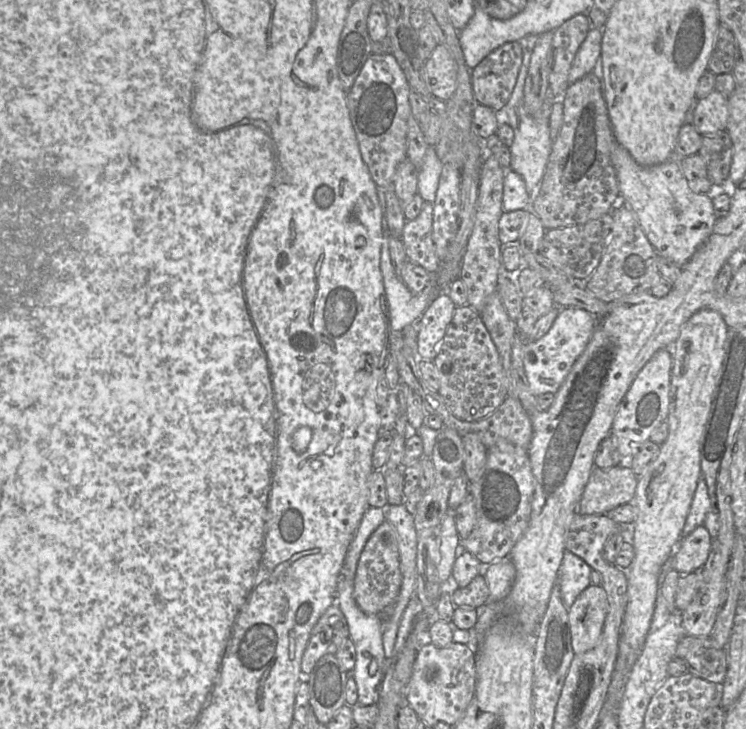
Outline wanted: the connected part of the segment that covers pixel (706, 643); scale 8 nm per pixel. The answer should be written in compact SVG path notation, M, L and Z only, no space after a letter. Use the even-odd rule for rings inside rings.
M684 636L678 643L676 657L685 661L689 673L723 684L728 667L727 650L713 647L710 636Z

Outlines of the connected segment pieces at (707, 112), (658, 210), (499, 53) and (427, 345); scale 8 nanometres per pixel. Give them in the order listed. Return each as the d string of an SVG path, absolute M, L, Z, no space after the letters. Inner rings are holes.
M713 90L700 99L694 111L693 125L703 136L724 131L729 120L728 97Z
M615 142L611 160L617 175L620 200L636 213L642 230L657 254L679 266L685 265L709 237L718 220L712 199L706 194L692 191L682 173L680 159L674 155L661 164L643 166Z
M518 41L505 43L471 70L471 84L477 104L501 110L516 85L523 52Z
M446 292L437 295L418 322L416 355L422 360L434 360L452 321L456 305Z

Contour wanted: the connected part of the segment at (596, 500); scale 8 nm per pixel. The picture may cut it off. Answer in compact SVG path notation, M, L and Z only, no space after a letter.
M594 467L578 505L583 515L607 514L618 506L632 503L638 476L631 468Z

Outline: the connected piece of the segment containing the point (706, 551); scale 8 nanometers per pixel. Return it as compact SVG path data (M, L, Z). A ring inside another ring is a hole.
M703 526L680 539L672 556L671 567L680 575L701 571L713 547L713 540Z

